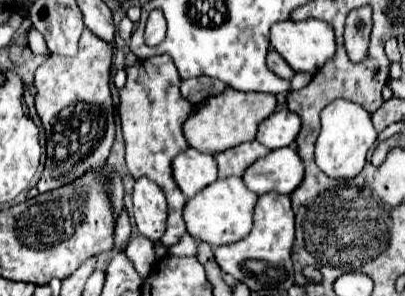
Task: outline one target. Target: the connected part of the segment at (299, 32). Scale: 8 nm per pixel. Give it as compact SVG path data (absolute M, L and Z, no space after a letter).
M281 20L271 26L271 46L287 60L297 72L315 74L335 52L335 36L327 22L323 20Z

